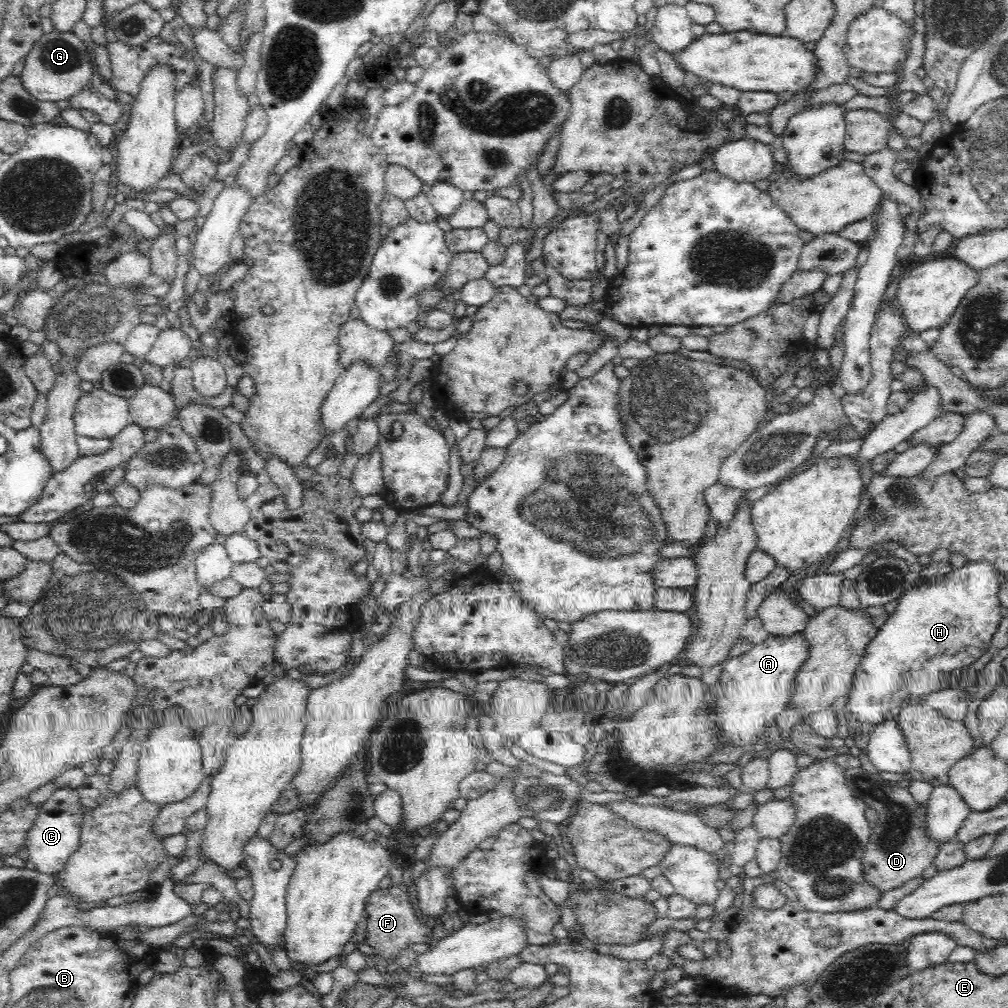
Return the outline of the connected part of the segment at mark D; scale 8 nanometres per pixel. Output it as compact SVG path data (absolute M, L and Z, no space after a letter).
M861 768L845 770L845 779L853 794L877 812L877 819L871 827L870 841L861 857L868 882L883 894L901 888L930 868L944 842L928 839L926 835L927 803L918 803L906 787L890 786L878 774L868 773Z

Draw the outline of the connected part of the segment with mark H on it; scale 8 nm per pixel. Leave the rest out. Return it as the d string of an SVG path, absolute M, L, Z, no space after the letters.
M976 562L976 564L966 564L961 569L950 572L950 574L944 576L944 578L932 578L928 580L926 584L921 584L921 582L919 582L912 590L903 592L902 596L899 598L896 612L889 617L890 619L887 622L884 622L884 624L879 627L878 635L868 646L862 661L858 665L858 669L854 672L854 676L852 676L852 684L850 688L848 688L848 698L844 704L845 712L854 716L858 722L875 726L887 719L886 714L888 714L888 712L900 711L901 705L906 705L907 702L916 702L926 694L947 689L949 674L952 670L959 672L963 667L969 666L972 662L976 662L989 650L991 639L996 633L1004 613L1002 612L1002 607L1000 607L1000 602L997 597L998 587L998 577L993 566L985 562Z

